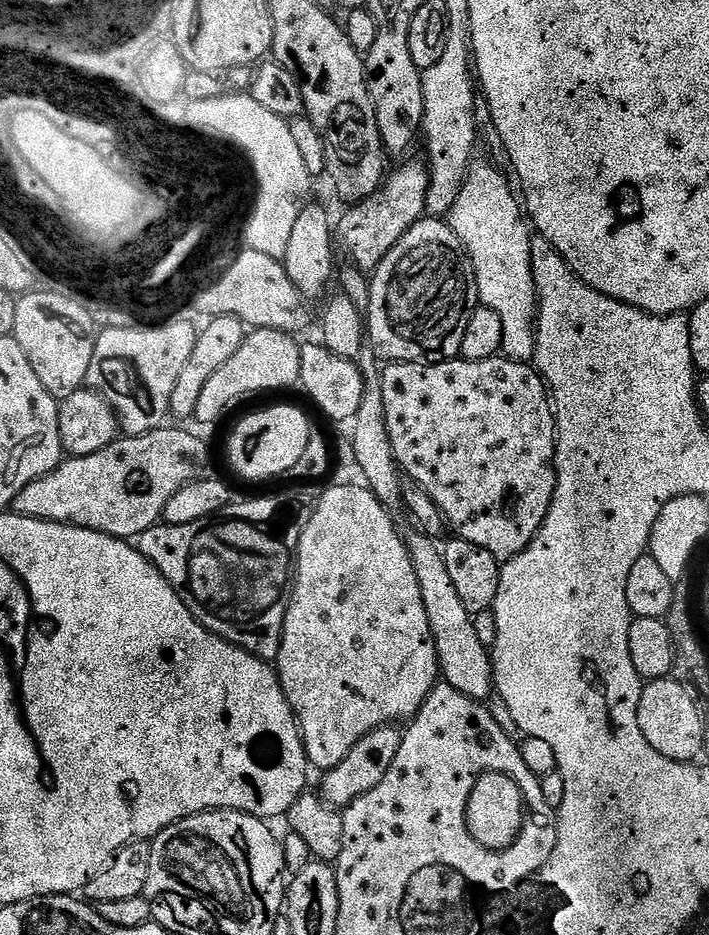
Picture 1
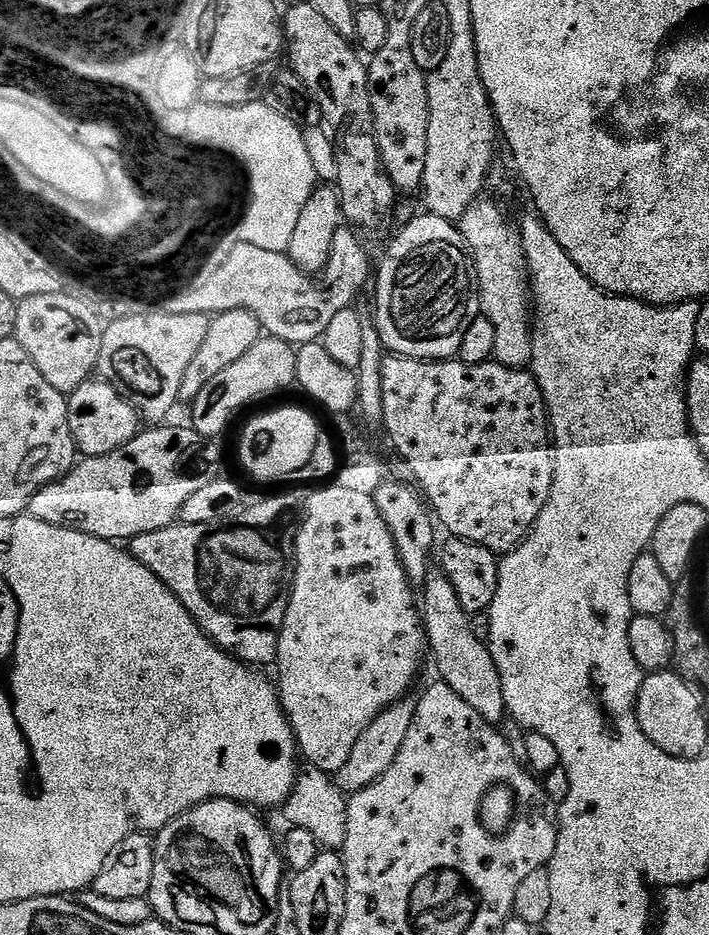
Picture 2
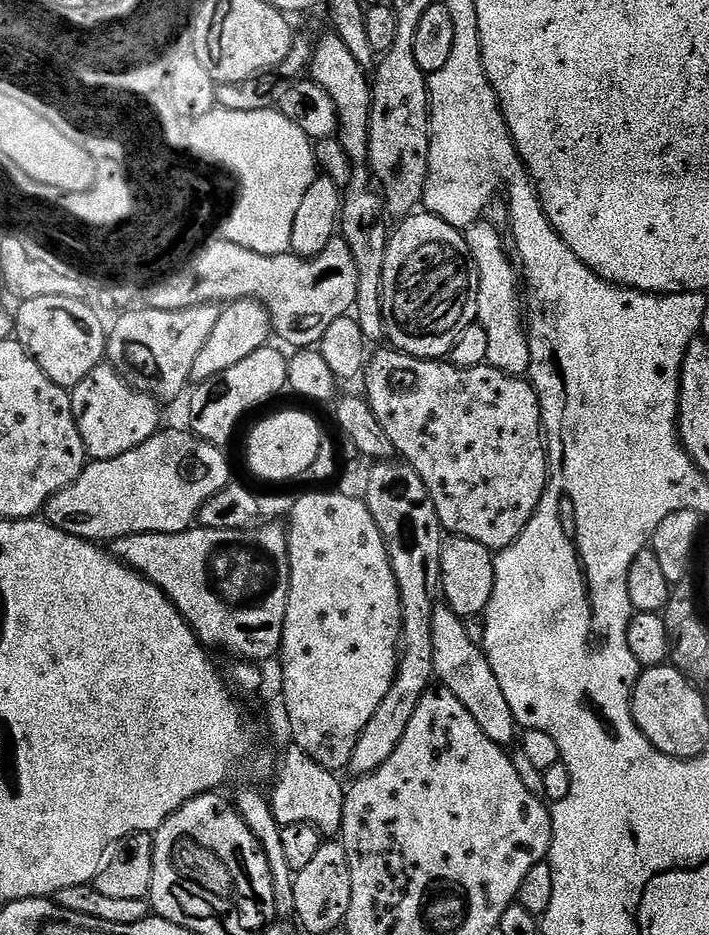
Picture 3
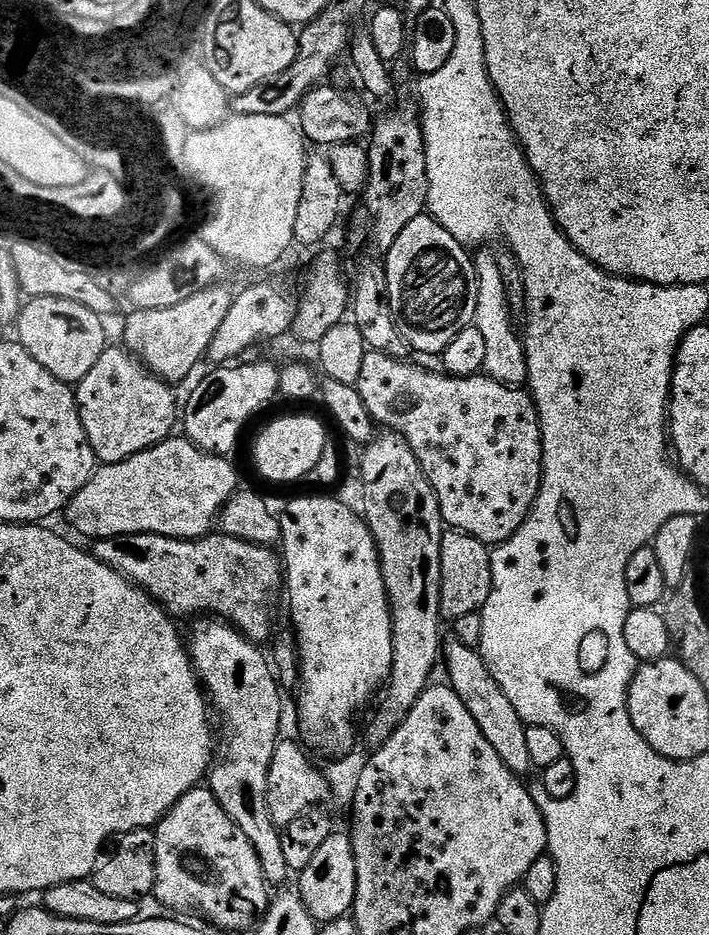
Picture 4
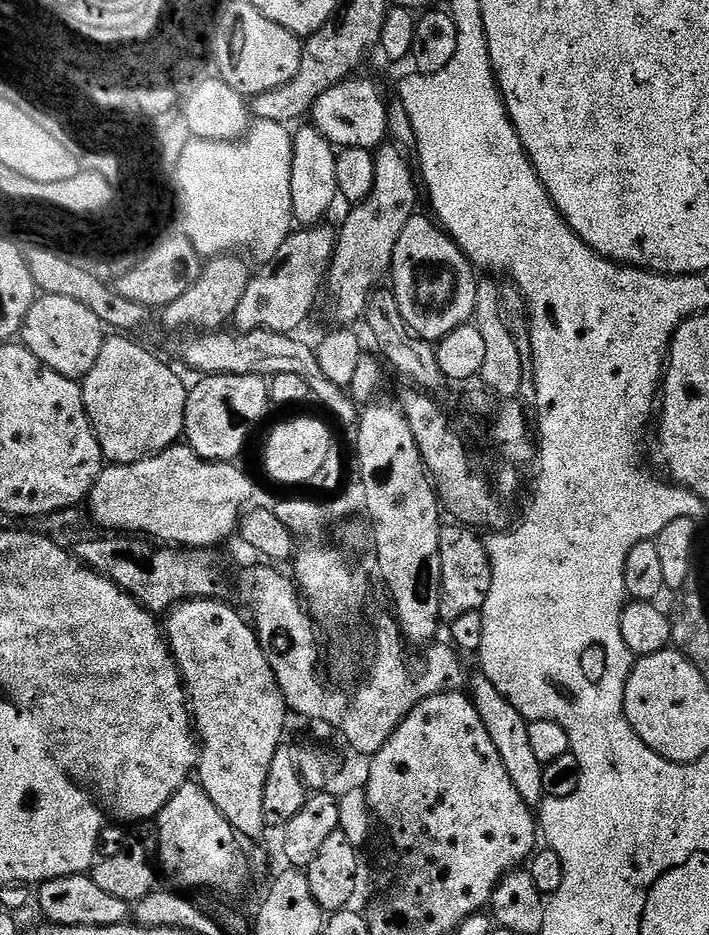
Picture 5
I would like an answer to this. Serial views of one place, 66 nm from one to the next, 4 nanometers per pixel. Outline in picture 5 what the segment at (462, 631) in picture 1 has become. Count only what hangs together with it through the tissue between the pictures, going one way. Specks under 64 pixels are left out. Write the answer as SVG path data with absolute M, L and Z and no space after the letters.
M483 674L476 676L471 679L470 692L472 688L472 701L475 709L478 710L482 724L486 727L486 732L490 735L490 740L494 743L495 749L498 750L499 757L502 758L502 764L506 768L511 784L518 794L522 795L522 800L526 801L529 807L539 807L545 797L542 790L544 769L543 765L536 759L534 750L530 747L529 723L522 718L513 704Z

